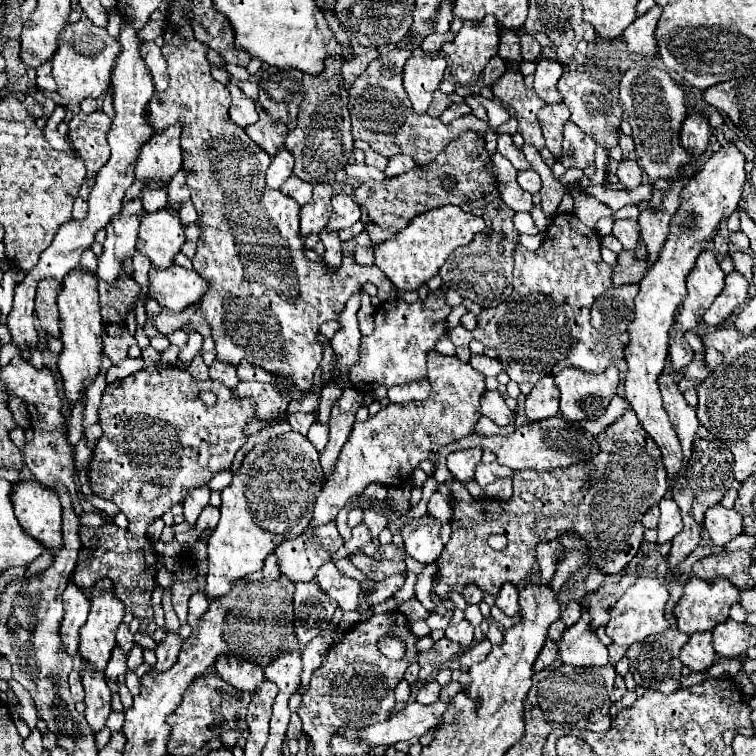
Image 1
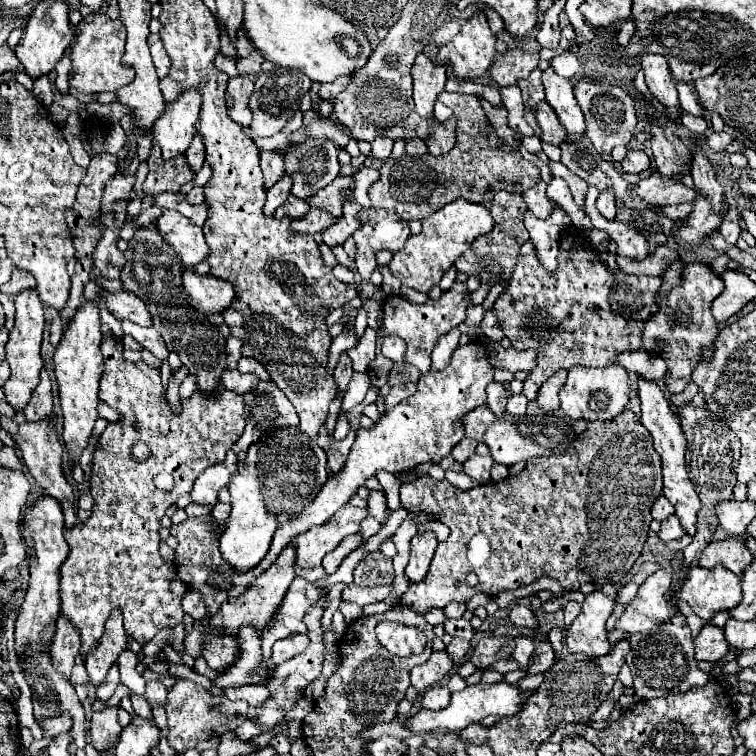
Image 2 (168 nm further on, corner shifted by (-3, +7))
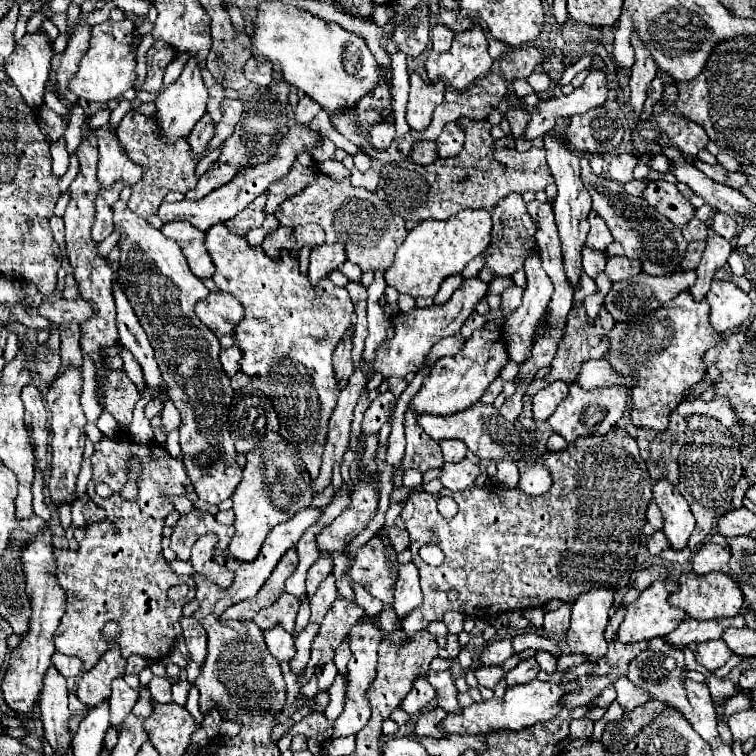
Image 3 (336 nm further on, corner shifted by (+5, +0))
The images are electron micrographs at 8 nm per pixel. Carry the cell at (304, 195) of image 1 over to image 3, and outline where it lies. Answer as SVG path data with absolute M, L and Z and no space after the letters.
M279 226L275 232L271 232L265 242L263 248L267 250L267 254L271 254L271 258L279 256L279 248L287 248L291 250L295 246L295 236L293 236L293 228L287 226Z

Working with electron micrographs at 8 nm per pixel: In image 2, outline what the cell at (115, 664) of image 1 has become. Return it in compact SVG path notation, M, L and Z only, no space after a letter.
M113 665L113 667L109 669L105 681L97 687L97 701L101 701L101 703L109 701L109 697L115 693L117 685L119 685L119 669L117 669L117 665Z

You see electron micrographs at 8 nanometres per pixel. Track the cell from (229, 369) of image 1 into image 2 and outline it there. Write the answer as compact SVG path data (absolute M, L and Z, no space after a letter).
M227 337L227 363L229 369L237 369L237 363L241 359L241 341L235 337Z

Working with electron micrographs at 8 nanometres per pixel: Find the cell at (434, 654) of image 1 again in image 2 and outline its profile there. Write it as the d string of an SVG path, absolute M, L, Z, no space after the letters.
M433 651L427 663L417 665L411 669L411 687L415 687L419 693L425 689L441 683L447 673L451 673L453 663L445 651Z

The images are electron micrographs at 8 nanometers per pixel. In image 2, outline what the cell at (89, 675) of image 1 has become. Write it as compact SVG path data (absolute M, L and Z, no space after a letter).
M103 707L101 711L91 715L89 733L91 733L91 745L103 755L107 749L115 747L115 741L121 733L121 725L117 721L117 707Z

